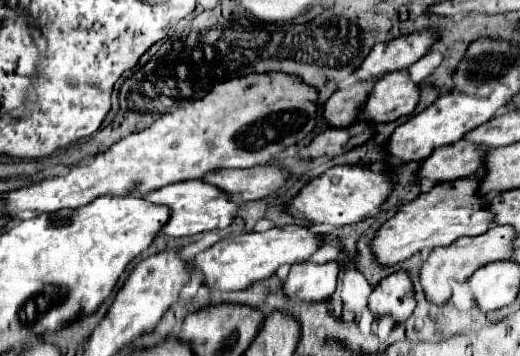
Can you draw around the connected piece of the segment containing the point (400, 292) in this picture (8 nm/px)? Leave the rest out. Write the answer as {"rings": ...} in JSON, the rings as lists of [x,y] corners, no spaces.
{"rings":[[[404,271],[392,273],[386,277],[370,295],[368,309],[374,317],[386,317],[390,315],[396,325],[404,323],[416,307],[414,301],[414,287],[410,277]]]}

